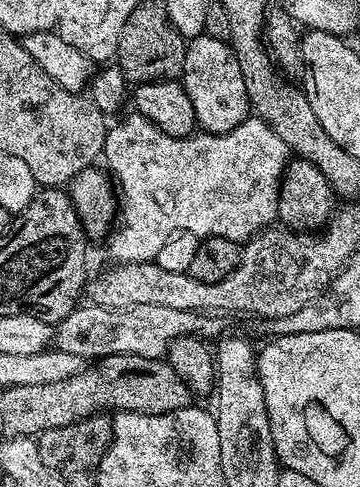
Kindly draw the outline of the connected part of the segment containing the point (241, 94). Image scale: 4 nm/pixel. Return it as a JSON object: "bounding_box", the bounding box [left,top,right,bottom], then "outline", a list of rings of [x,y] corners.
{"bounding_box":[180,33,251,135],"outline":[[[204,33],[188,40],[180,82],[185,84],[187,97],[191,97],[191,106],[195,109],[197,125],[202,132],[225,135],[238,127],[244,119],[250,118],[251,108],[245,78],[232,46],[226,40]]]}

